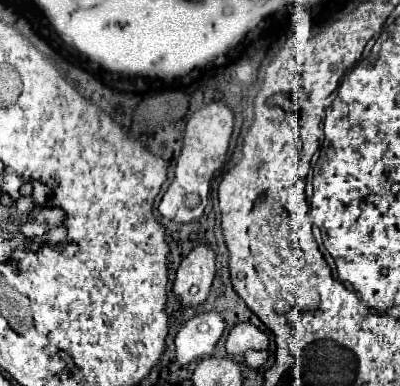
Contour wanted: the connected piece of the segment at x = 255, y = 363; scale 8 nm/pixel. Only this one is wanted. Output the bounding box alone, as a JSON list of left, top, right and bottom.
[243,350,267,370]

